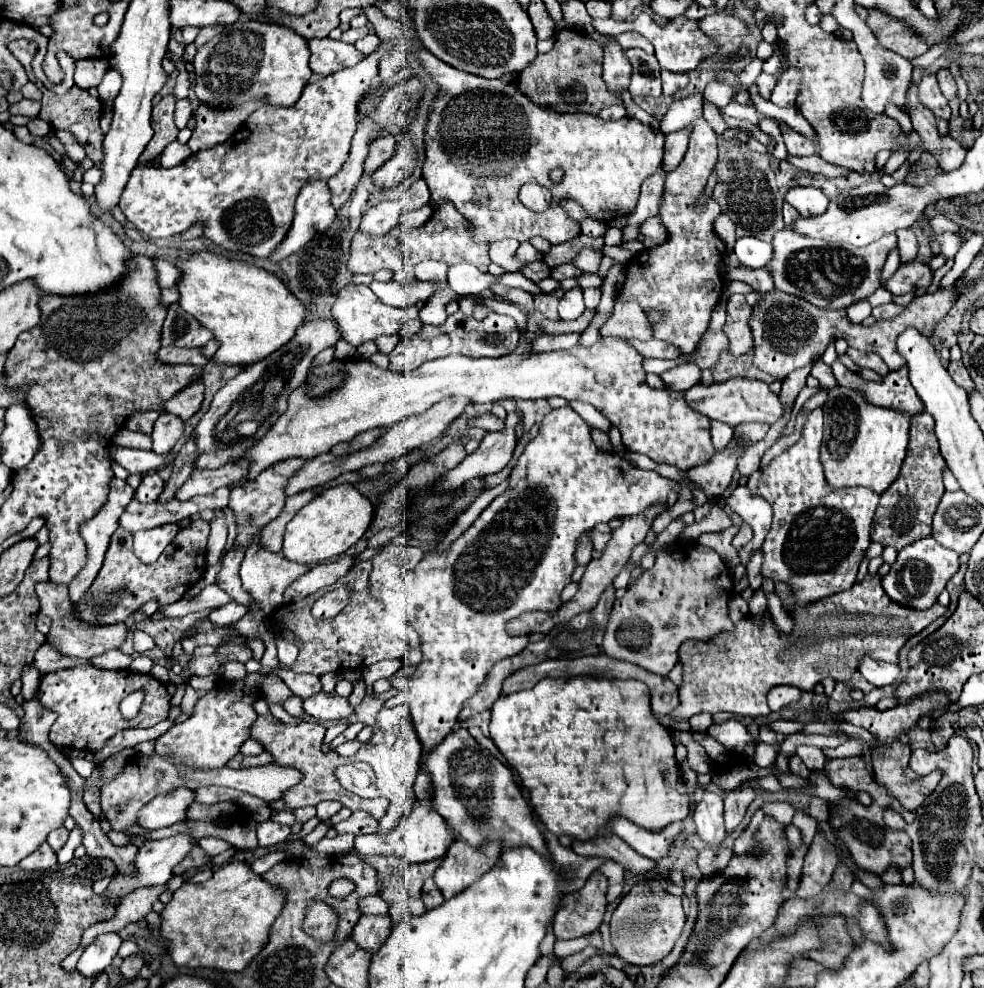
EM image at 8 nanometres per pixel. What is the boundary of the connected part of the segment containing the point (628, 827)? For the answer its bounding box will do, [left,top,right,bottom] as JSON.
[607,815,683,861]

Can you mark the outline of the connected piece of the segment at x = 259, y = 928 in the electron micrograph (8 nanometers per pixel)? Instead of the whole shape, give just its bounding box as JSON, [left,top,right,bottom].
[161,861,285,971]

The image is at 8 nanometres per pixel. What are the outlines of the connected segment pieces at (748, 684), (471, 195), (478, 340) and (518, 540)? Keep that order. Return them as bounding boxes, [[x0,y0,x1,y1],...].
[[671,573,947,723],[419,51,665,243],[389,311,519,371],[405,406,681,751]]

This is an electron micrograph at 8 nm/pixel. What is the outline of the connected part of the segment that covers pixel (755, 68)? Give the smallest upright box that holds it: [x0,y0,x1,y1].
[739,57,763,87]

